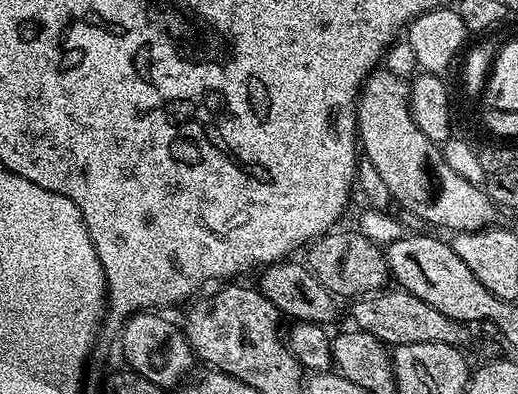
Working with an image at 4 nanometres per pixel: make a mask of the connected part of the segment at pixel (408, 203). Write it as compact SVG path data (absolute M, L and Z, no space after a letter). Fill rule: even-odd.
M380 67L373 71L360 88L360 97L356 101L356 132L358 145L363 156L374 163L375 170L389 188L393 202L404 209L409 209L416 217L421 217L428 225L437 225L440 229L452 229L453 234L473 233L479 229L489 228L493 224L492 209L494 202L480 185L470 183L458 175L446 163L443 148L437 142L426 139L412 118L412 110L408 108L409 82L398 75L390 75L390 71Z

